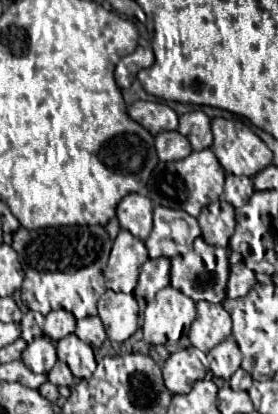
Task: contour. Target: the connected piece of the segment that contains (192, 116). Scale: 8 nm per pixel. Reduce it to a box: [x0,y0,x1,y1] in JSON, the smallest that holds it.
[178,112,212,150]

